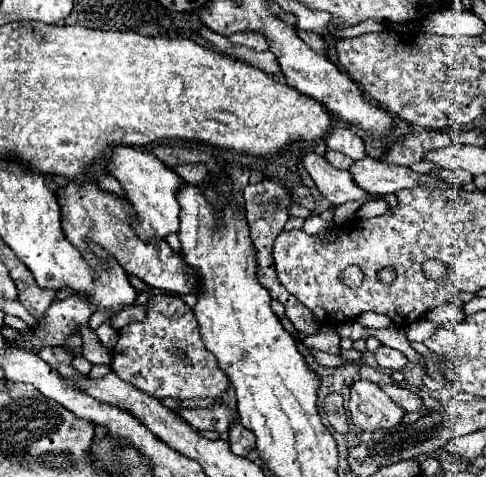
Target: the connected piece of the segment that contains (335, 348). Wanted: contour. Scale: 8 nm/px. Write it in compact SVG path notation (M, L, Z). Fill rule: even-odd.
M335 329L327 331L327 333L317 333L317 335L309 335L303 339L303 345L309 347L309 349L315 349L315 351L325 351L325 353L333 353L333 355L339 355L341 347L339 347L339 335Z

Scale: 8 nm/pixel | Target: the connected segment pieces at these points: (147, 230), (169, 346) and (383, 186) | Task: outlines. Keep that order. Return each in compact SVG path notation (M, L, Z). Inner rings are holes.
M117 147L113 151L113 159L107 165L111 175L123 185L129 203L135 209L135 219L139 223L137 231L143 241L153 239L165 239L171 233L177 233L179 229L179 201L177 193L185 187L185 181L169 169L165 163L161 163L153 153L131 149L131 147Z
M157 295L157 297L151 297L147 301L147 319L143 323L131 323L127 327L123 327L119 331L119 341L113 349L113 363L111 363L111 369L117 373L117 377L121 377L123 381L135 385L139 391L151 395L151 397L173 397L173 399L221 399L227 391L229 384L227 375L223 371L219 371L217 363L215 363L215 357L203 349L203 341L201 341L201 335L199 335L199 325L195 323L195 317L193 317L193 311L191 307L175 297L175 295ZM177 353L183 353L187 355L187 363L183 359L177 357Z
M365 157L359 163L353 163L349 169L355 183L365 191L375 195L395 193L399 189L413 189L413 187L429 187L429 189L453 189L447 181L437 175L419 175L409 167L391 165L379 159Z

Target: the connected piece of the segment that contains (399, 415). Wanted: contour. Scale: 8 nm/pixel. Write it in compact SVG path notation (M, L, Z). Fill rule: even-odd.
M361 379L351 385L349 411L355 427L363 431L391 429L405 417L405 409L389 399L375 383Z

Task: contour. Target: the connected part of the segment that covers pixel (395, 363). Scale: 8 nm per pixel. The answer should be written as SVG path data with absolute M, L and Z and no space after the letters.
M381 345L375 351L375 361L381 369L403 369L407 363L407 357L401 351L391 351L387 345Z

